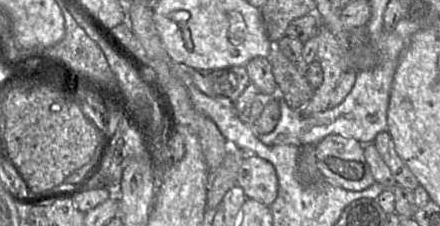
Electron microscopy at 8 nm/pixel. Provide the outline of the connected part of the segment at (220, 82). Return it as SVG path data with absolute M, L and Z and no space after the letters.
M245 66L213 70L207 77L211 80L216 94L225 96L232 102L251 84Z

